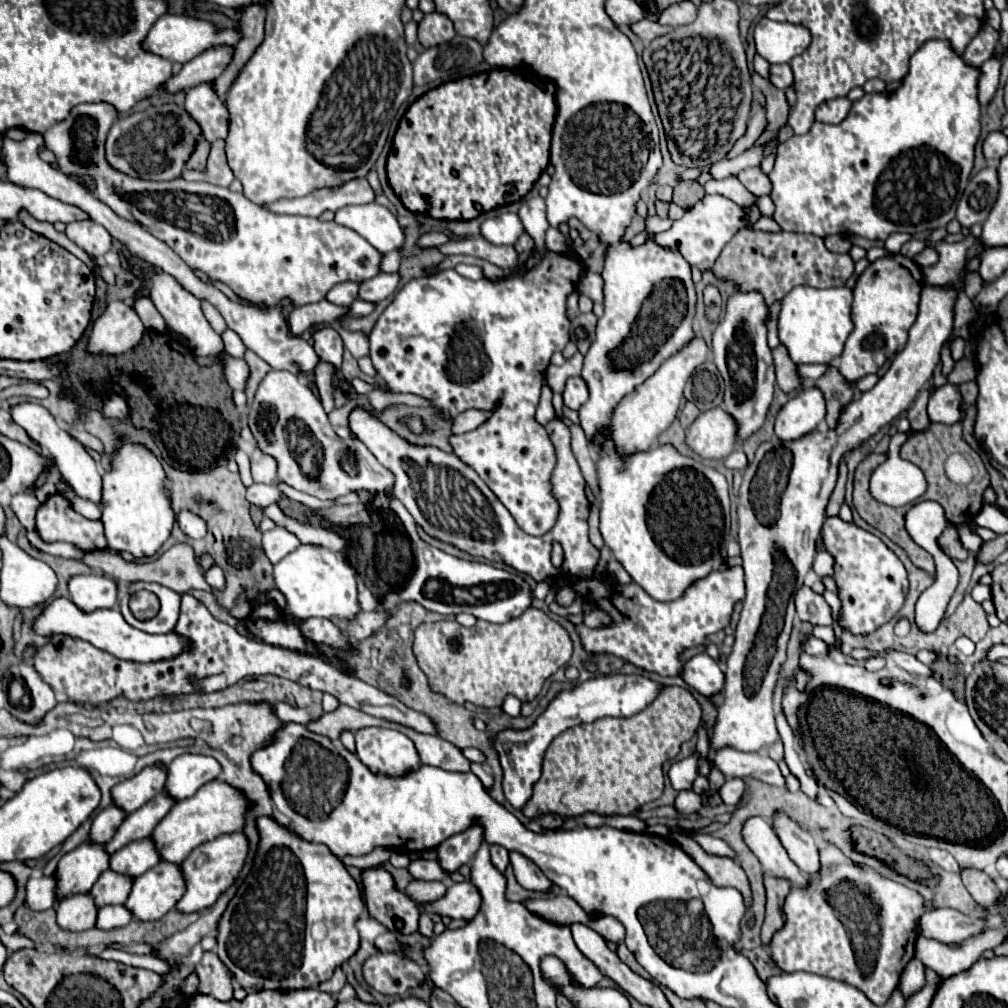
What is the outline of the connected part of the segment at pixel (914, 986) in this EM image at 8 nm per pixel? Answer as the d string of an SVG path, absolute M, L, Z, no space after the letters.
M913 958L907 968L903 970L903 974L909 976L909 996L913 996L913 992L919 992L921 988L925 988L925 966L921 964L921 960Z

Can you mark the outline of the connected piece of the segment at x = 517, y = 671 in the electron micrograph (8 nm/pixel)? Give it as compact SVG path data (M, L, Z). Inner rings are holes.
M527 608L521 616L507 620L505 624L489 624L485 620L477 620L477 624L471 628L465 628L455 620L421 624L415 630L413 654L417 658L419 668L425 672L429 680L429 688L433 692L447 696L455 704L471 702L475 706L493 708L493 706L501 706L507 694L513 694L523 702L533 700L537 694L537 688L541 688L543 682L555 670L559 670L561 666L567 666L573 654L573 644L571 644L569 634L545 612L537 608Z

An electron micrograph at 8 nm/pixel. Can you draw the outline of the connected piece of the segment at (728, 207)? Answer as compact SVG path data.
M705 196L693 208L689 208L681 220L675 220L667 232L655 234L655 240L661 246L679 250L691 266L707 270L713 266L713 262L717 260L725 244L735 236L735 232L745 226L747 226L747 216L741 206L723 196Z

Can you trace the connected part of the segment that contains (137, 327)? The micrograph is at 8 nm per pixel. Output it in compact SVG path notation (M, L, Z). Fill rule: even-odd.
M111 300L105 312L93 322L89 336L89 352L95 354L121 354L139 344L145 332L137 312L123 300Z

